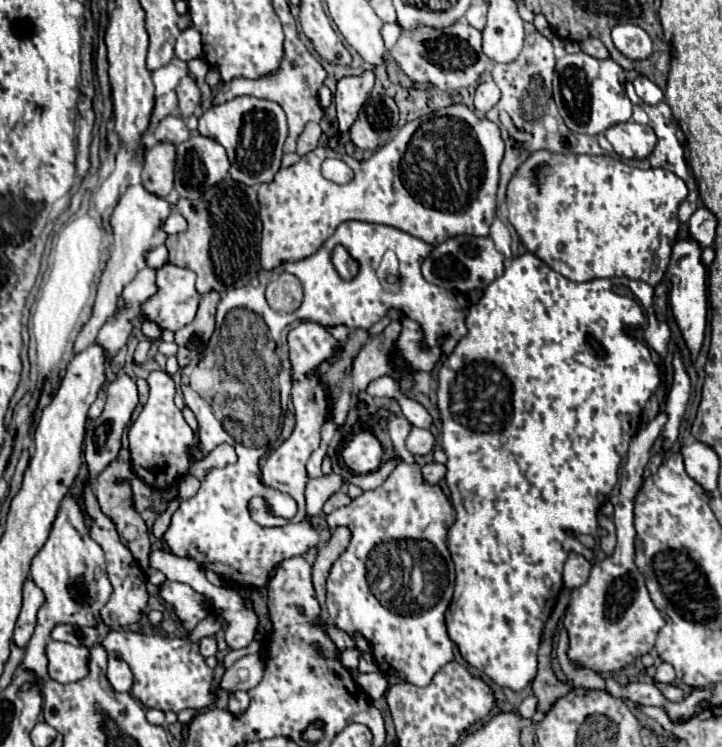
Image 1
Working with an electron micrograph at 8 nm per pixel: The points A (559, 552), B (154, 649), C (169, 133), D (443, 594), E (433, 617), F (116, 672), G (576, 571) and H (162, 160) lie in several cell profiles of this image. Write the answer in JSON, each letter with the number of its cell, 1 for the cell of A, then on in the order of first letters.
{"A":1,"B":2,"C":3,"D":4,"E":4,"F":5,"G":6,"H":7}

